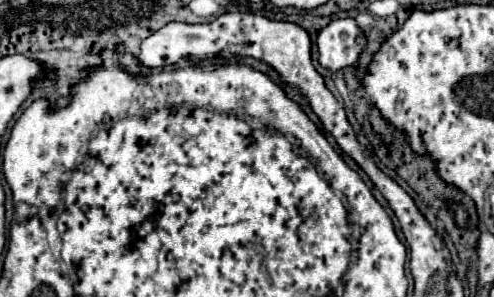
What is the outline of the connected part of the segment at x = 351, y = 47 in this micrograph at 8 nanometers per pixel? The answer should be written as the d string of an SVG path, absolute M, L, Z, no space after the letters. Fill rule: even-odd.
M353 17L333 19L319 31L317 47L319 63L331 71L339 71L357 63L367 47L367 37Z

